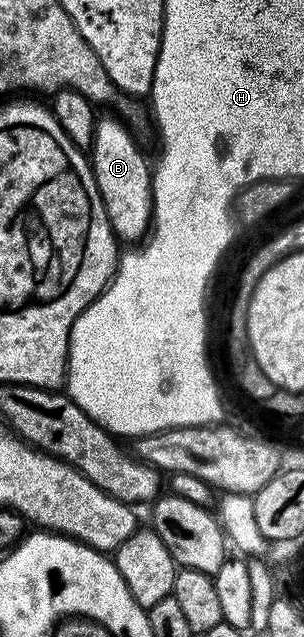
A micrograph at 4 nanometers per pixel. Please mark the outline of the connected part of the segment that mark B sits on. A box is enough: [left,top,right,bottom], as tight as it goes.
[88,116,152,242]

